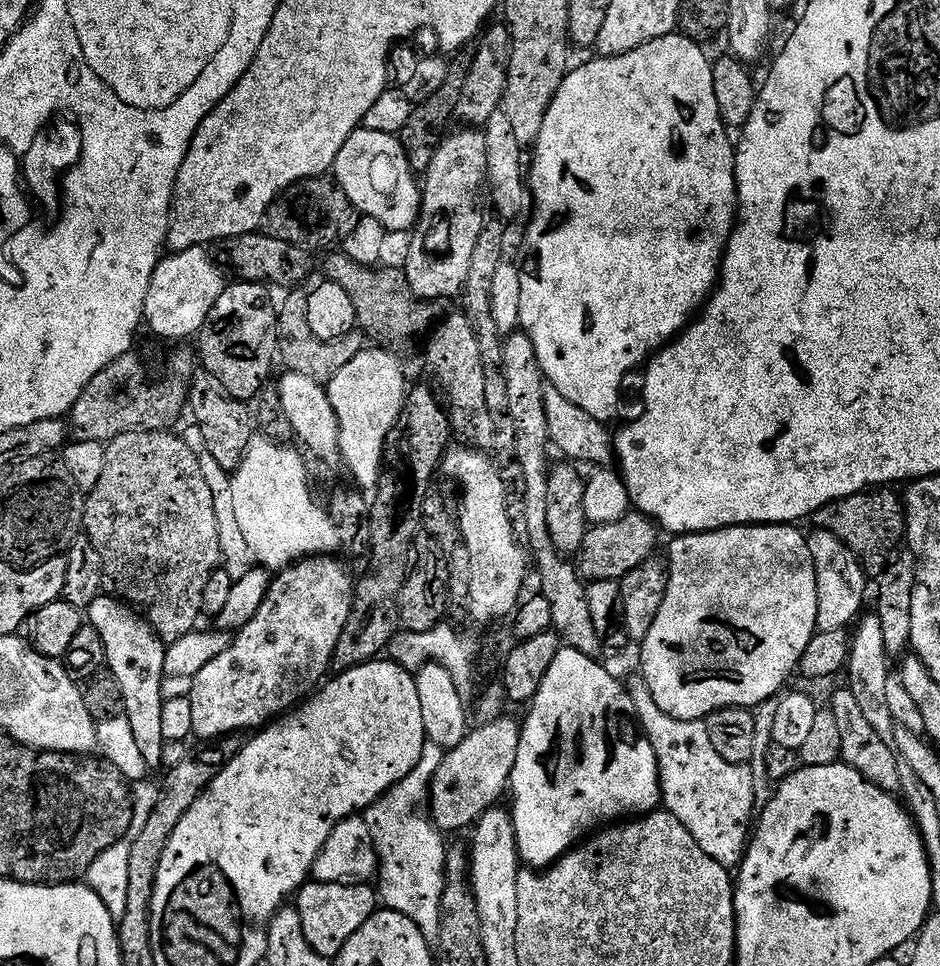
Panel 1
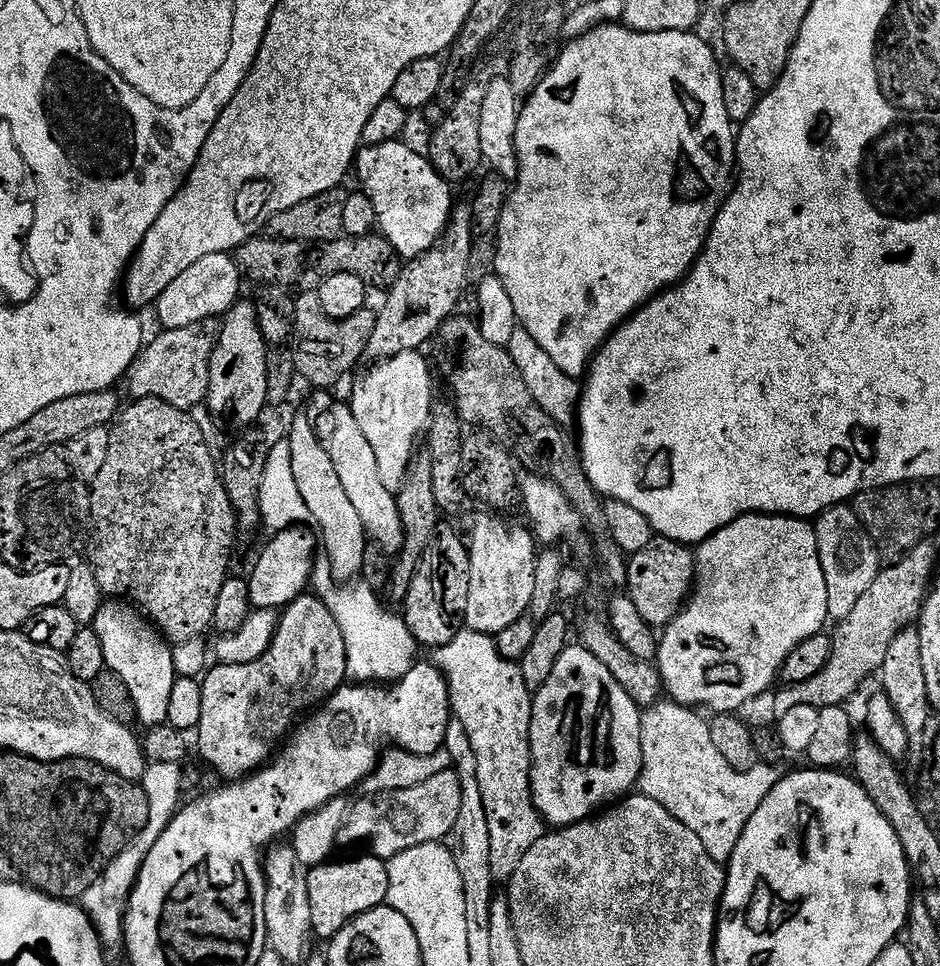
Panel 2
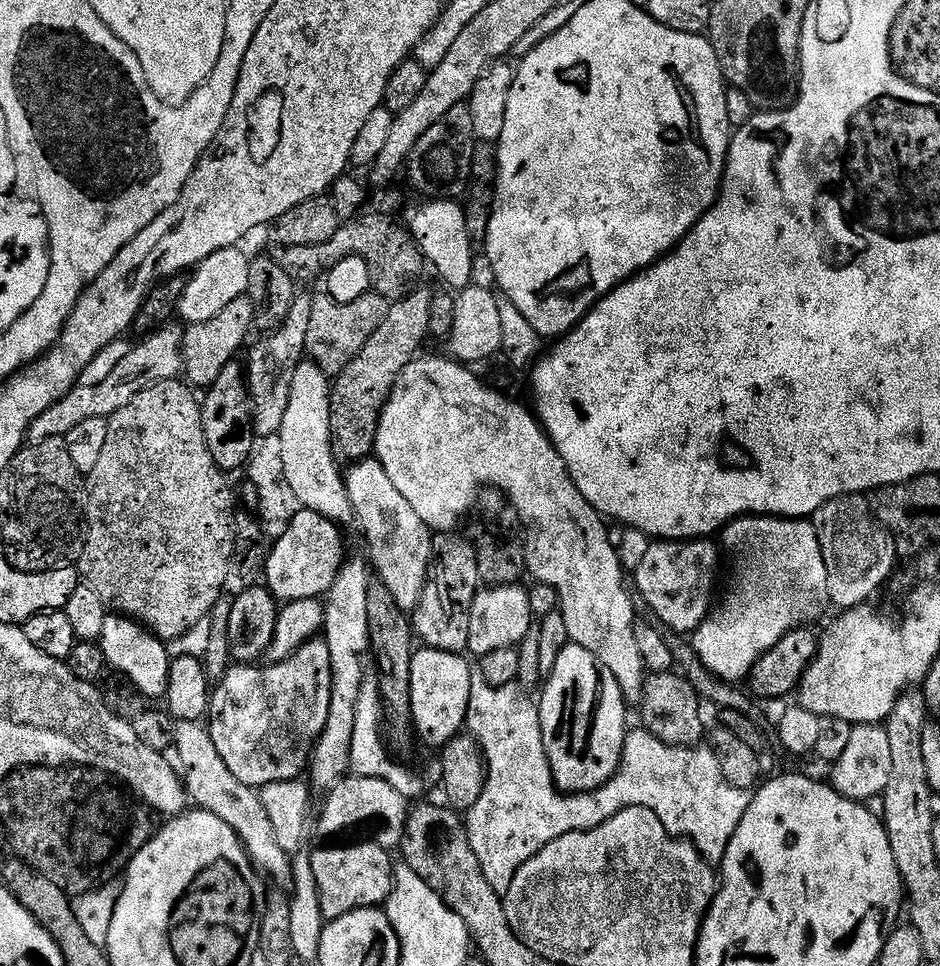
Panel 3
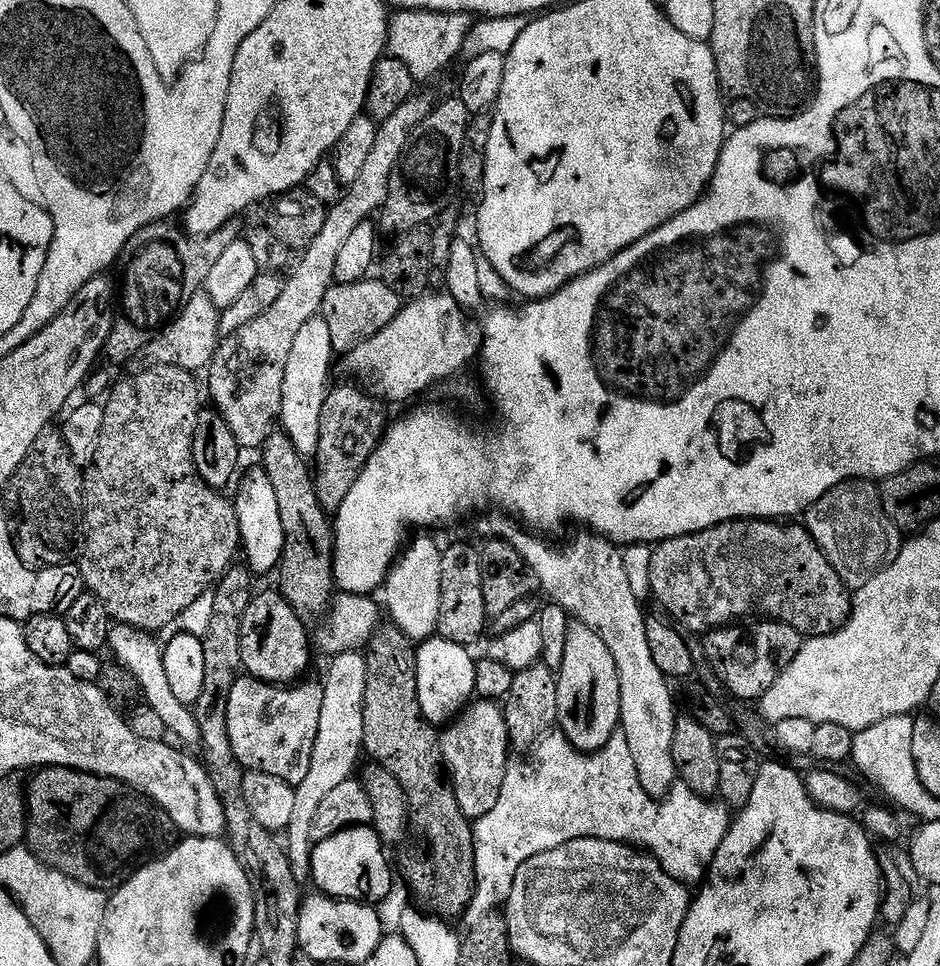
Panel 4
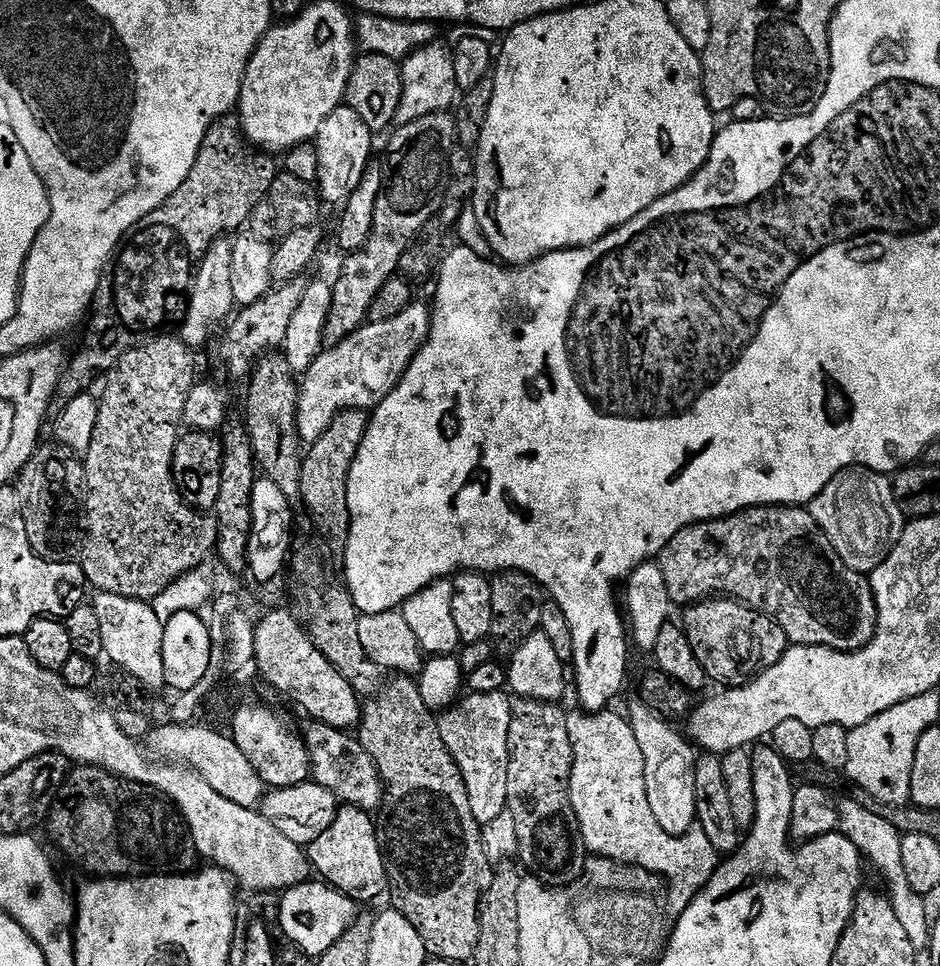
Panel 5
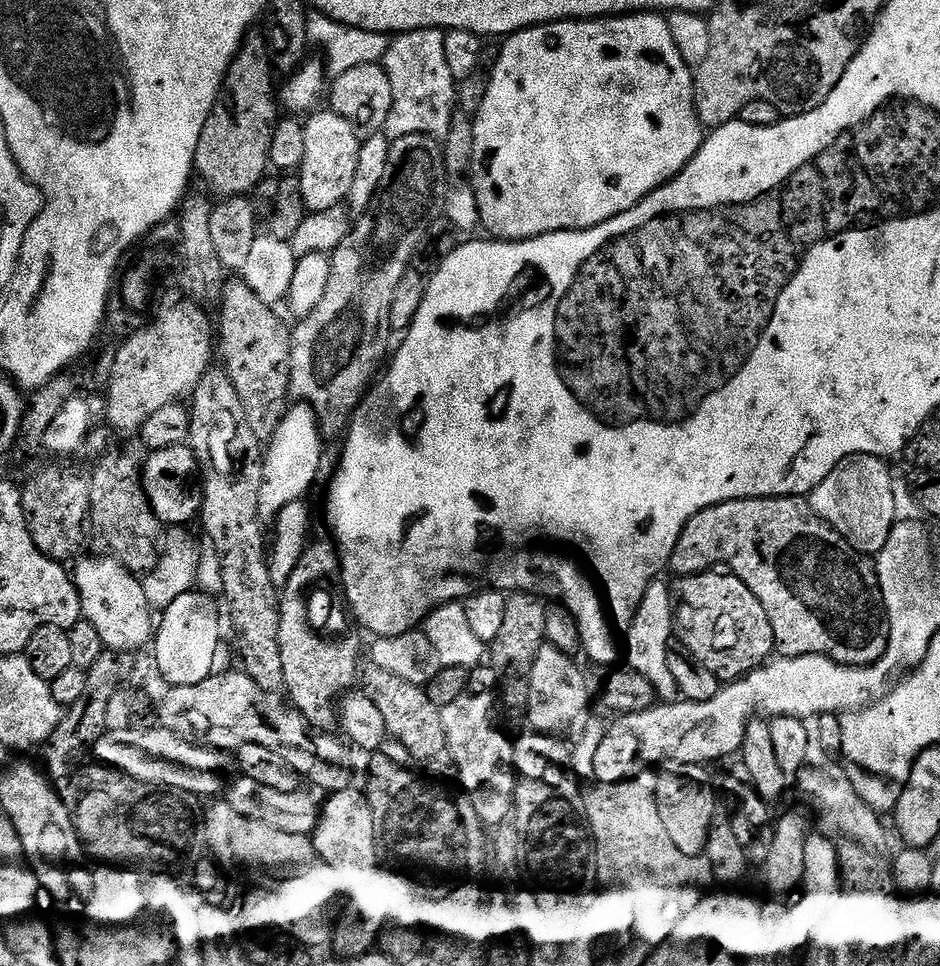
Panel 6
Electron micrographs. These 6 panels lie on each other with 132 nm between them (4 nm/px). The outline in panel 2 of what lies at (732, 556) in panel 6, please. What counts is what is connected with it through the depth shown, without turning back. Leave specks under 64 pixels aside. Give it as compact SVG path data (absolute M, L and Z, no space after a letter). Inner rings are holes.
M657 535L646 546L646 550L638 550L628 561L629 586L626 595L638 606L638 614L650 625L653 630L663 630L672 623L672 619L688 603L688 597L692 594L692 585L696 582L696 557L693 549L686 544L680 544L677 540L668 540L664 536Z

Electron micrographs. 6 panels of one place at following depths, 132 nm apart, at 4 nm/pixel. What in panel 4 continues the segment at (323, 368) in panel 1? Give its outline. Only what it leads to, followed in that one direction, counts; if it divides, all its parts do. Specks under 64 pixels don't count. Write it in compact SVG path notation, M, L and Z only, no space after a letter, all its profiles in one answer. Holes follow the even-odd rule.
M365 278L353 284L333 283L326 294L322 315L326 326L330 328L330 342L332 351L336 354L345 354L351 351L356 344L378 334L389 322L399 314L402 307L402 297L390 286L386 286L383 279Z

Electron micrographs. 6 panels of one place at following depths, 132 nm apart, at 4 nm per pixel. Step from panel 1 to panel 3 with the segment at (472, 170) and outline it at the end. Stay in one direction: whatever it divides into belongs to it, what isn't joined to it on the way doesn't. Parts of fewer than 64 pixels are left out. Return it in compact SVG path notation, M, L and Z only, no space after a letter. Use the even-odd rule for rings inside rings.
M413 290L403 300L391 305L378 330L362 346L362 350L335 377L332 384L332 405L330 406L330 430L332 431L332 450L340 462L367 460L373 455L378 434L378 421L386 406L388 396L394 390L402 370L416 359L428 327L432 324L432 296L428 292Z

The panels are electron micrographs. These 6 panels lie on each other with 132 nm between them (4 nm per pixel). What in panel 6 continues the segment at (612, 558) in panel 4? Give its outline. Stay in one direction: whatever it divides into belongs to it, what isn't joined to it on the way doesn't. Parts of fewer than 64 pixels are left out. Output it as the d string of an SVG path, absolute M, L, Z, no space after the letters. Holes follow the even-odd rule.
M668 762L656 772L656 801L666 834L682 854L699 856L707 846L707 835L713 817L718 813L716 792L712 789L709 769L703 764L678 764Z

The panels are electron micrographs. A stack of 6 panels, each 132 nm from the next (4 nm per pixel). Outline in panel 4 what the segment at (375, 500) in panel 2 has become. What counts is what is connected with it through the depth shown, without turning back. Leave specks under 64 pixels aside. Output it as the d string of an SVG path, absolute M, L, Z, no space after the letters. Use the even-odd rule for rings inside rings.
M431 535L417 536L420 537L416 541L413 539L388 569L388 577L384 579L382 585L382 593L384 592L382 604L387 615L388 612L392 615L389 616L391 623L400 628L402 634L406 634L413 642L423 642L437 635L438 610L442 602L442 562L440 561L442 548L428 537Z

